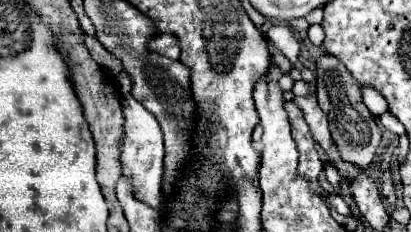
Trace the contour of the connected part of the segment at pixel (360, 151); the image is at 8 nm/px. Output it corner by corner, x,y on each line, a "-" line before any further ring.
330,54
322,56
316,62
316,68
318,68
318,78
316,78
316,82
318,82
318,86
316,86
318,104
330,120
330,132
332,132
332,138
334,138
338,150
340,150
340,156
346,162
368,168
370,162
374,160
376,148
380,144
380,130
376,126
374,116
370,114
370,110
362,102
360,84
352,78
352,74
346,70
346,66
340,64

